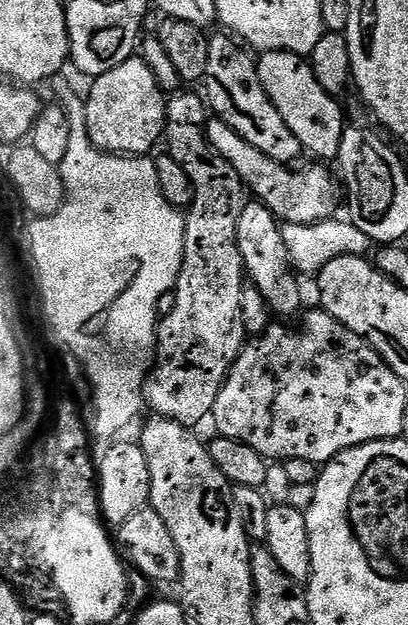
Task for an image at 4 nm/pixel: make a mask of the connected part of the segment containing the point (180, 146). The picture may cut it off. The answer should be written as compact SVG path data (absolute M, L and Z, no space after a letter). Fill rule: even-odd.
M171 93L166 103L164 142L170 145L170 158L176 160L176 164L180 164L180 168L190 178L192 193L190 205L185 211L186 235L182 267L172 291L174 307L171 308L170 315L167 318L165 315L158 323L156 357L148 375L144 398L149 409L150 406L154 409L151 411L155 415L171 418L182 426L194 428L197 427L197 422L202 422L205 418L207 421L213 415L216 396L220 396L222 385L247 341L248 331L242 319L242 291L247 289L248 279L246 265L242 262L240 248L236 244L236 224L244 205L244 187L238 181L236 168L227 166L206 138L204 127L208 114L204 109L203 99L198 99L194 94L182 93Z

